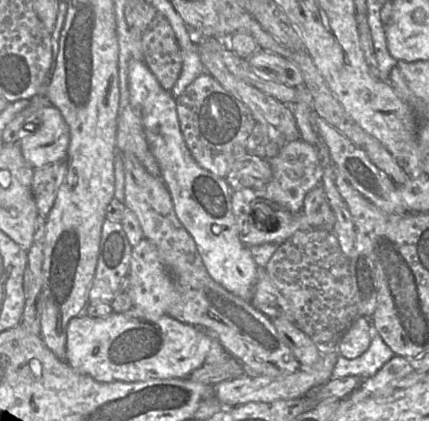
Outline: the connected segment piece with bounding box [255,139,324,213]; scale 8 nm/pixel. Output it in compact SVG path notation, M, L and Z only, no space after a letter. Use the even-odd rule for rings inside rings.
M301 139L292 141L284 145L273 157L269 159L272 170L271 180L263 189L255 189L263 192L263 197L281 205L291 213L300 213L305 196L308 192L321 185L324 174L324 166L320 162L319 152L317 148Z

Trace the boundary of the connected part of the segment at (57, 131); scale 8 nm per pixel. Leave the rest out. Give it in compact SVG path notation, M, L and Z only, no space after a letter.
M43 107L37 111L37 118L36 130L18 141L25 160L34 169L64 161L70 143L69 126L59 109Z

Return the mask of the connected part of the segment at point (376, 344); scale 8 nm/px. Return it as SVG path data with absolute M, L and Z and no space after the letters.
M375 332L367 351L355 359L339 355L332 372L332 378L356 376L363 379L375 375L395 354Z

